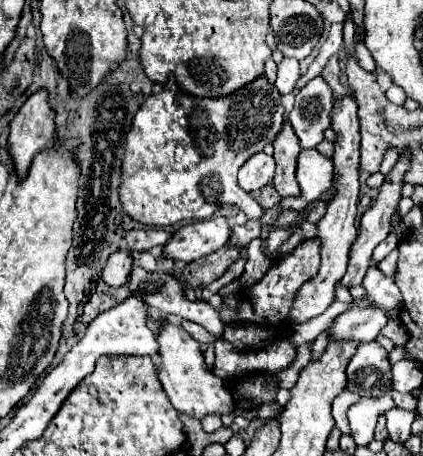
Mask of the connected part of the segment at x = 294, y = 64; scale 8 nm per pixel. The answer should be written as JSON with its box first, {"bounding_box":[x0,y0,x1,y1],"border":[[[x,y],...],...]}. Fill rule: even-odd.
{"bounding_box":[274,57,300,95],"border":[[[284,57],[284,61],[278,65],[278,79],[276,79],[274,87],[280,91],[280,95],[288,95],[294,91],[298,79],[300,79],[298,61]]]}

